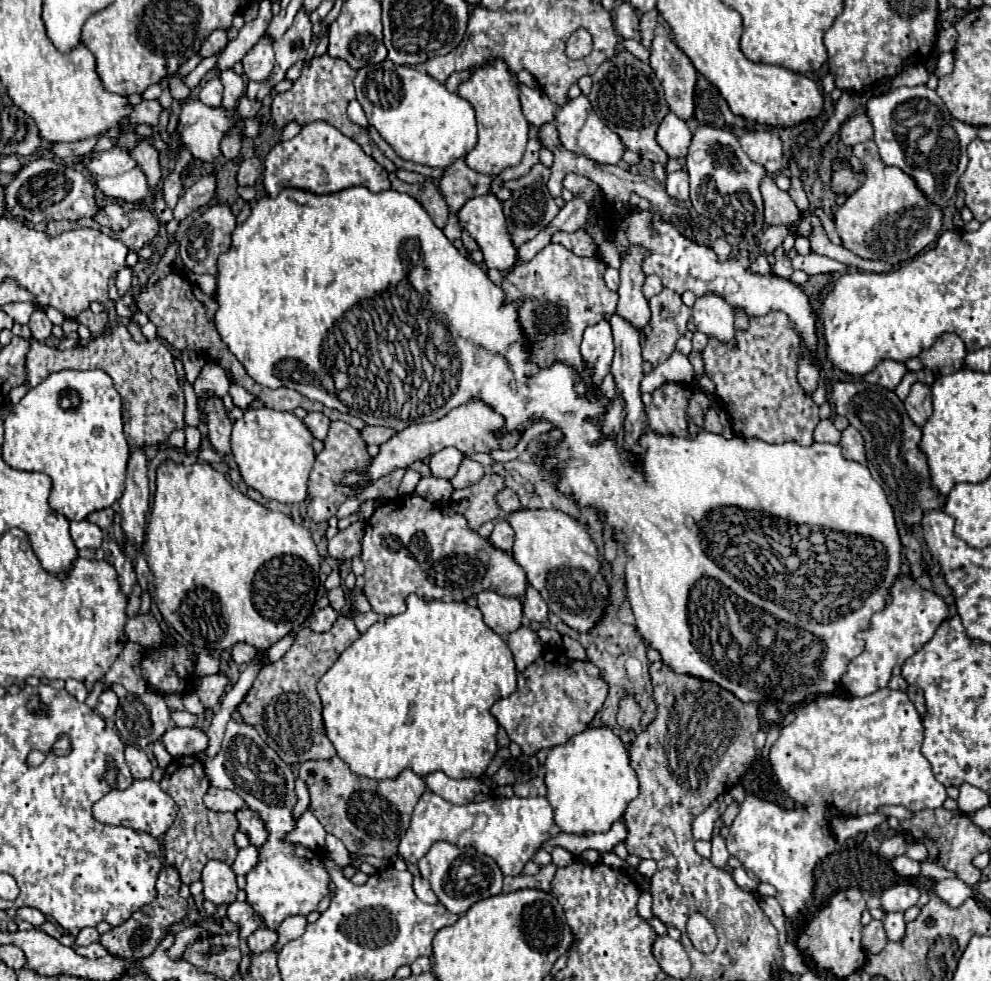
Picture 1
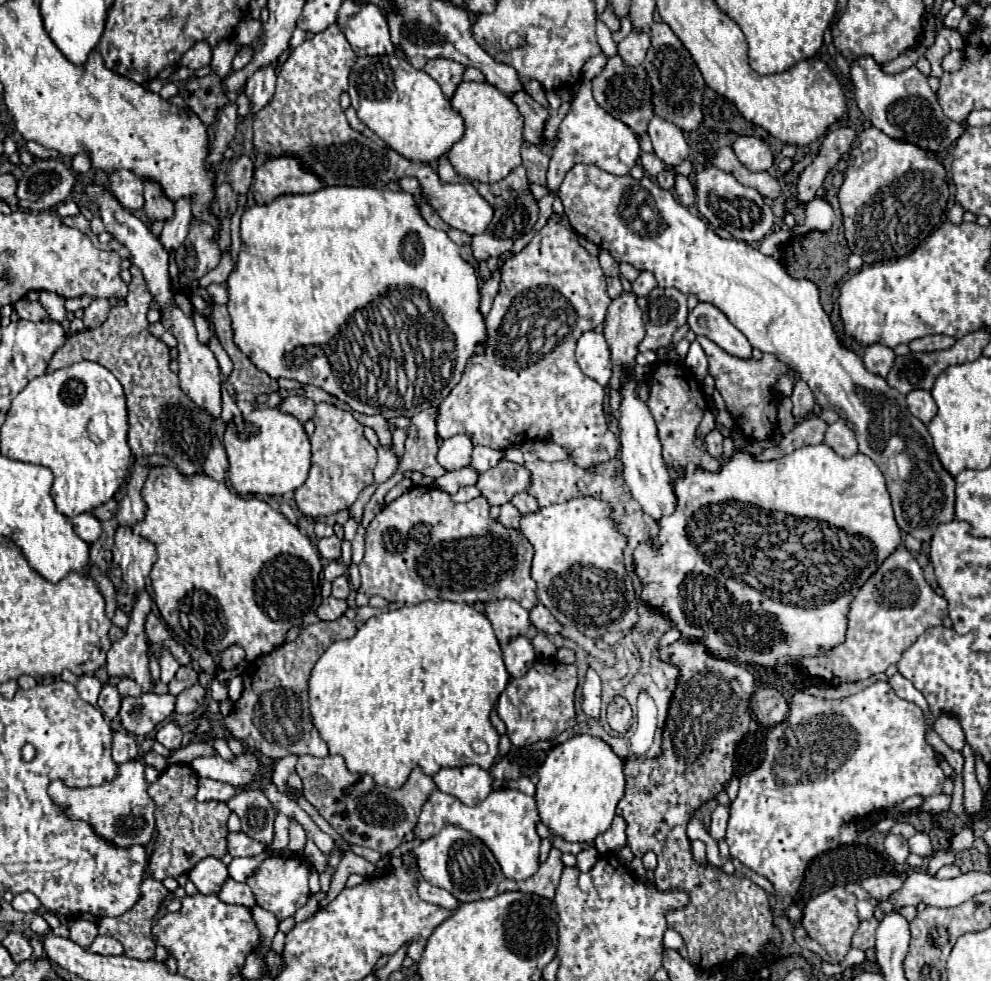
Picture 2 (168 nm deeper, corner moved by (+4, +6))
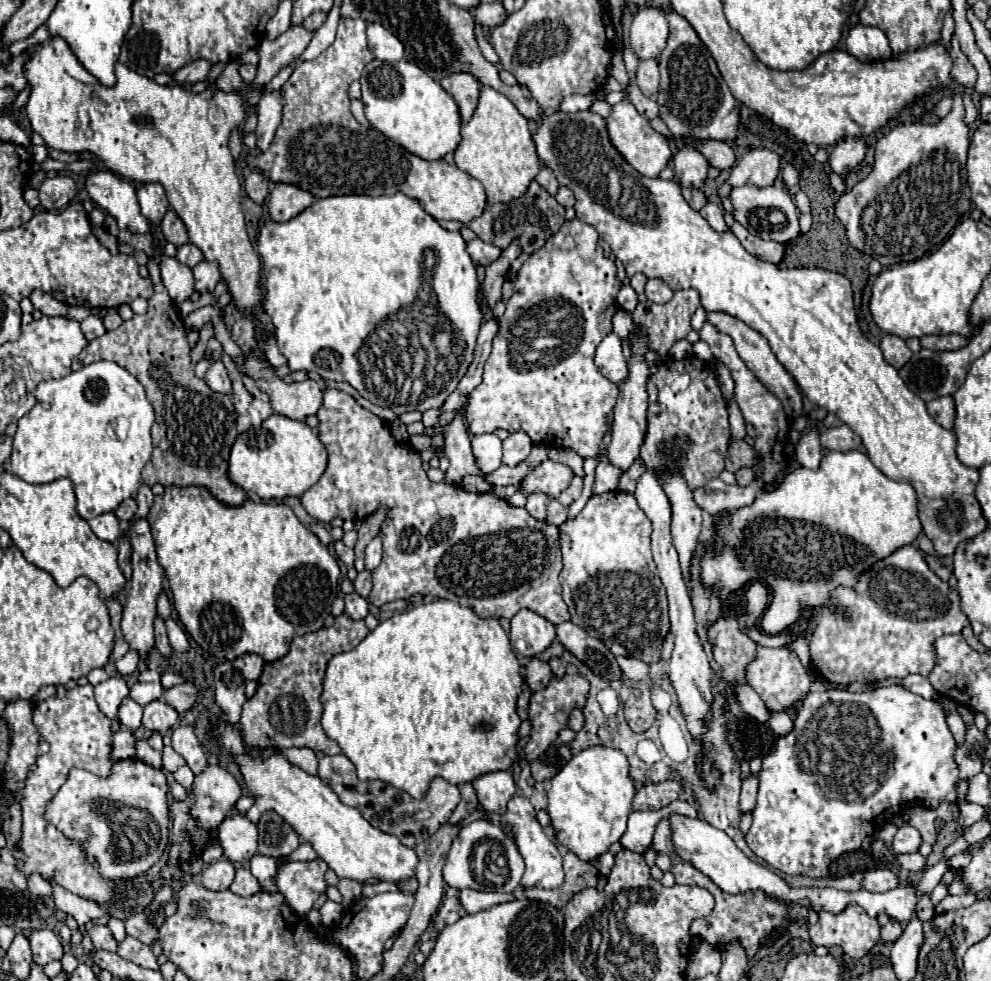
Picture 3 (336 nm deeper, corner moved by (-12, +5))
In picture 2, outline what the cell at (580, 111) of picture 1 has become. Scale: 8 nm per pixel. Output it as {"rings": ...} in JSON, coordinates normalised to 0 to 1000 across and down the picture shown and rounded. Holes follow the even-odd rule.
{"rings":[[[587,82],[585,86],[579,88],[579,102],[575,106],[573,116],[567,120],[561,137],[561,145],[557,151],[557,161],[555,161],[555,171],[553,171],[553,192],[559,194],[567,188],[571,175],[579,167],[601,167],[603,171],[630,179],[636,175],[636,171],[642,167],[644,157],[646,157],[646,147],[644,139],[632,128],[626,126],[626,122],[614,118],[597,100],[597,90],[595,82]]]}

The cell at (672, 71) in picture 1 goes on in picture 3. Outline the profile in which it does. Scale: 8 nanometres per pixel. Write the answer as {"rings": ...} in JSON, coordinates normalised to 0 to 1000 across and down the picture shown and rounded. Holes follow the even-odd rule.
{"rings":[[[668,9],[668,13],[676,23],[676,38],[664,62],[666,121],[672,125],[672,129],[680,140],[702,140],[702,142],[723,142],[723,144],[745,142],[747,140],[747,105],[739,99],[716,52],[706,42],[700,28],[688,15],[674,9]]]}

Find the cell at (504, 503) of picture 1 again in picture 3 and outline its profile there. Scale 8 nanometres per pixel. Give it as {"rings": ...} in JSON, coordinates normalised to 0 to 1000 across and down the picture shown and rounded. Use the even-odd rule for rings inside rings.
{"rings":[[[557,509],[555,515],[553,515],[553,527],[551,527],[551,531],[557,533],[557,535],[563,535],[563,537],[565,537],[571,529],[573,529],[573,519],[567,517],[561,509]]]}

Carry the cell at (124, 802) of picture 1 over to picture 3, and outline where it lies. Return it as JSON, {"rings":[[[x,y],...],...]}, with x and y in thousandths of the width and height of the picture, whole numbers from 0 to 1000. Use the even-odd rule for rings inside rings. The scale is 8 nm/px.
{"rings":[[[137,772],[115,776],[109,792],[75,782],[42,833],[69,855],[77,855],[87,874],[99,880],[105,896],[119,900],[145,892],[165,872],[172,841],[170,810],[168,790]]]}

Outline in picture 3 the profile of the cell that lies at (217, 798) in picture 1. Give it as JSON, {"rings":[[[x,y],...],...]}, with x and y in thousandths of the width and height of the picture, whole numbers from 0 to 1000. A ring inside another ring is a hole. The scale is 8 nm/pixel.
{"rings":[[[210,780],[200,788],[190,808],[196,812],[192,831],[208,847],[218,845],[244,810],[240,796],[222,780]]]}

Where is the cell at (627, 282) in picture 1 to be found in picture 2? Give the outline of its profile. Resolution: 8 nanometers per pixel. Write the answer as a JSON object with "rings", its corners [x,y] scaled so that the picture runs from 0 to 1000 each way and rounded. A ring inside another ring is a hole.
{"rings":[[[628,298],[614,312],[614,320],[609,326],[609,343],[616,351],[618,361],[618,387],[616,387],[616,416],[618,422],[624,424],[626,404],[622,396],[626,396],[626,371],[638,371],[644,361],[644,349],[650,345],[650,328],[648,318],[642,310],[640,298]]]}

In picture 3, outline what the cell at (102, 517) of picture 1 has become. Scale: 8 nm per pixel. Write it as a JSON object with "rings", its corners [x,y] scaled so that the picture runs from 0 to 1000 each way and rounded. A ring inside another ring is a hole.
{"rings":[[[127,509],[127,511],[123,511],[121,517],[117,519],[117,527],[119,527],[121,531],[133,531],[137,519],[139,519],[137,511],[135,511],[135,509]]]}

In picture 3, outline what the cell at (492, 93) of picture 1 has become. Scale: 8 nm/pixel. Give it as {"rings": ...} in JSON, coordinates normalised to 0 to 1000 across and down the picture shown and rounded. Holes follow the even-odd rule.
{"rings":[[[486,89],[482,109],[472,127],[466,129],[464,138],[466,144],[458,154],[460,170],[488,189],[492,209],[513,207],[533,195],[533,189],[545,174],[545,166],[537,148],[533,123],[523,115],[511,97],[496,89]]]}

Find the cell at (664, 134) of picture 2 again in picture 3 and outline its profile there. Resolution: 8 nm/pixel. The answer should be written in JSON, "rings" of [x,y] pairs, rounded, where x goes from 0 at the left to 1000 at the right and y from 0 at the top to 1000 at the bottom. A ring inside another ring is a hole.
{"rings":[[[684,150],[680,156],[680,176],[686,191],[706,193],[712,185],[714,164],[698,150]]]}

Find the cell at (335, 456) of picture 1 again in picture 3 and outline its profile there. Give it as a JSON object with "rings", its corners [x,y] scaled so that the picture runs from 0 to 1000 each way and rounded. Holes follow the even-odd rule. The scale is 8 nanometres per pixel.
{"rings":[[[329,397],[327,399],[327,411],[321,417],[319,425],[321,425],[321,448],[327,452],[327,456],[331,460],[331,476],[329,476],[327,484],[323,486],[323,490],[305,505],[305,517],[311,521],[311,525],[317,527],[323,533],[333,533],[337,527],[367,530],[367,527],[377,525],[383,517],[390,519],[390,529],[387,529],[387,535],[383,537],[383,545],[385,545],[385,554],[387,554],[387,558],[385,558],[385,572],[383,572],[383,576],[375,584],[377,598],[375,598],[375,602],[371,607],[371,613],[375,617],[385,619],[385,617],[390,617],[394,613],[412,611],[412,609],[416,609],[420,604],[426,604],[426,607],[438,607],[438,609],[446,609],[446,611],[458,613],[458,615],[462,615],[466,619],[474,619],[474,621],[478,621],[478,625],[482,629],[488,629],[488,631],[492,631],[492,629],[498,629],[498,631],[505,631],[505,629],[517,631],[525,621],[535,621],[535,623],[547,627],[549,631],[553,631],[559,637],[575,633],[573,617],[567,613],[567,596],[565,596],[565,590],[563,590],[563,586],[567,582],[567,564],[565,564],[565,551],[563,551],[565,549],[565,539],[563,537],[555,535],[553,531],[539,529],[529,517],[517,517],[513,511],[509,511],[509,509],[505,509],[505,507],[501,507],[496,503],[472,503],[464,494],[442,494],[442,492],[436,492],[430,486],[430,480],[426,478],[424,462],[418,456],[412,456],[412,452],[400,450],[396,445],[396,441],[394,441],[394,433],[390,433],[387,429],[383,429],[377,421],[373,421],[365,413],[361,413],[359,407],[355,403],[351,403],[351,401],[347,401],[347,399]]]}

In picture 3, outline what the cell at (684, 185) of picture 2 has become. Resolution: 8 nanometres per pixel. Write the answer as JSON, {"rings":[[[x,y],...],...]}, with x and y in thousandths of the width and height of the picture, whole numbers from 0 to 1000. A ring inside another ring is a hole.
{"rings":[[[716,205],[716,207],[714,207],[706,217],[708,217],[708,221],[716,227],[716,231],[718,231],[720,235],[737,235],[737,233],[735,233],[735,229],[731,227],[729,213],[727,213],[723,207],[718,207],[718,205]]]}

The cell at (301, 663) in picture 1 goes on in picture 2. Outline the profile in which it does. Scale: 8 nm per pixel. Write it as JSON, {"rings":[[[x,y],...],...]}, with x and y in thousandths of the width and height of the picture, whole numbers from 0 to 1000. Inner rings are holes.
{"rings":[[[343,628],[335,634],[319,634],[305,642],[301,652],[285,656],[270,669],[262,669],[250,677],[246,691],[244,712],[236,718],[232,730],[228,730],[226,740],[236,750],[246,754],[252,762],[260,765],[268,773],[283,775],[287,771],[313,769],[331,771],[331,760],[323,752],[319,740],[315,738],[311,720],[311,691],[325,669],[325,665],[339,652],[349,652],[359,646],[359,634]]]}

